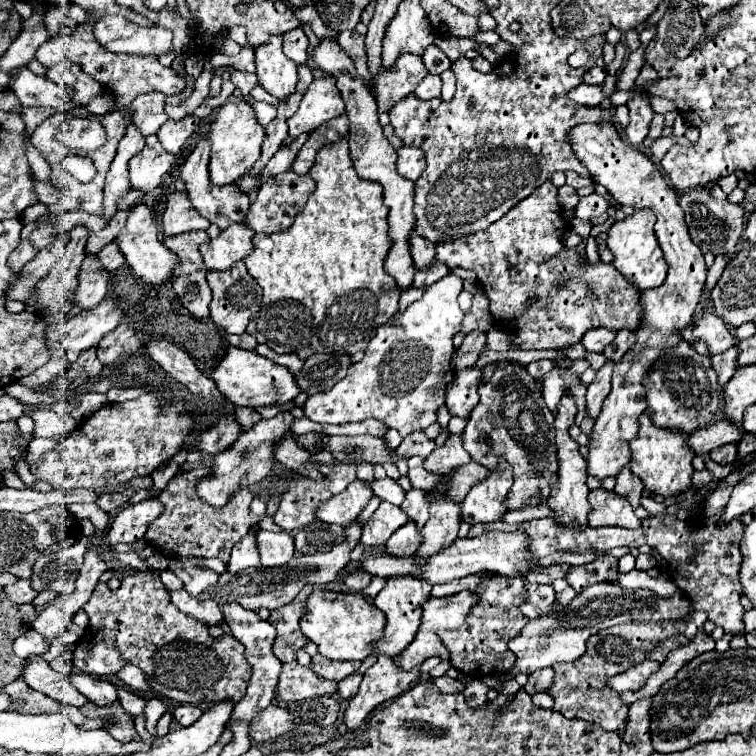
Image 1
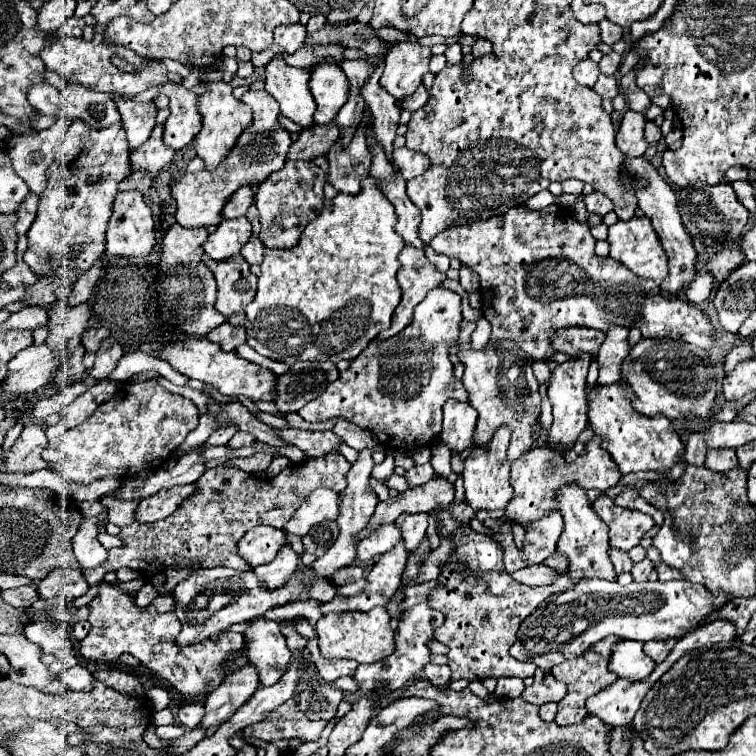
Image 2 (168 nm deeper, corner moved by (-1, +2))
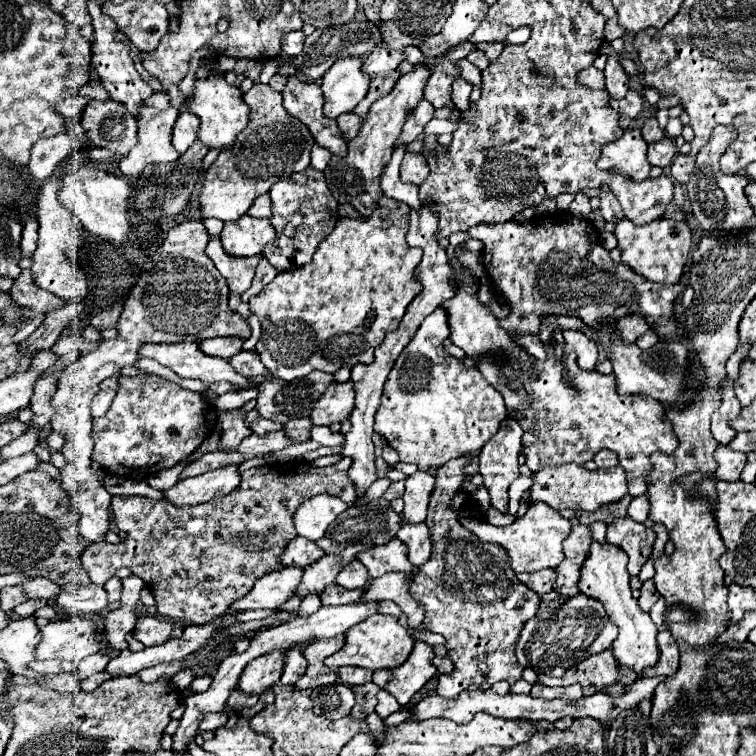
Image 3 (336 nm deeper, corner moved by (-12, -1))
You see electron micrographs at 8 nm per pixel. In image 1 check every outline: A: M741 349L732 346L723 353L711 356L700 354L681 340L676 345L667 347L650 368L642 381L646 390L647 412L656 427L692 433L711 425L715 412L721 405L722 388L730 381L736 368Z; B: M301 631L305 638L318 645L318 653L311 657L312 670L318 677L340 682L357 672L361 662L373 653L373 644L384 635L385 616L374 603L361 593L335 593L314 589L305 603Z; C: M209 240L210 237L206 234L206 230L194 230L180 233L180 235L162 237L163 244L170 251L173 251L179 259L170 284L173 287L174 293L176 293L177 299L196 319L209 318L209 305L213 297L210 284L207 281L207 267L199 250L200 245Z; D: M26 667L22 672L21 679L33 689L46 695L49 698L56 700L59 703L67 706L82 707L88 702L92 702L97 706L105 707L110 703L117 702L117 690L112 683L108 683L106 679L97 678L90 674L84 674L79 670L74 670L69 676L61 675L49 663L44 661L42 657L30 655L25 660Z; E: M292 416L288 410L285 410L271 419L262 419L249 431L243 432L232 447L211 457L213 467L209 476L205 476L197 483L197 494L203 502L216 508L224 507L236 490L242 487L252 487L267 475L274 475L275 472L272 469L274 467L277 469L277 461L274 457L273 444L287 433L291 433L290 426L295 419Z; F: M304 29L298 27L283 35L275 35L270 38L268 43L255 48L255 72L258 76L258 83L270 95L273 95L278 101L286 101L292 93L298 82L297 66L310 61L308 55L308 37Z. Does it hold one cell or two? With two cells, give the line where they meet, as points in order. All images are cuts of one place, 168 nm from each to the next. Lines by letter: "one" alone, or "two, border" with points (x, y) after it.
A: two, border (711, 356), (710, 362), (721, 389)
B: two, border (319, 652), (330, 659), (342, 661), (357, 660), (360, 662)
C: one
D: two, border (69, 676), (68, 678), (73, 686), (88, 701)
E: one
F: two, border (283, 35), (282, 51), (297, 65)

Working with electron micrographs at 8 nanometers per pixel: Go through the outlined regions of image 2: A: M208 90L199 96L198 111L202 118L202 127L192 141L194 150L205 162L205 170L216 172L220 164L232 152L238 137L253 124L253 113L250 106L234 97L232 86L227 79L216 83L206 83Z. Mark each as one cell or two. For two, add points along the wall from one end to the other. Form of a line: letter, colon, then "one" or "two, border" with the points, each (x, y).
A: one

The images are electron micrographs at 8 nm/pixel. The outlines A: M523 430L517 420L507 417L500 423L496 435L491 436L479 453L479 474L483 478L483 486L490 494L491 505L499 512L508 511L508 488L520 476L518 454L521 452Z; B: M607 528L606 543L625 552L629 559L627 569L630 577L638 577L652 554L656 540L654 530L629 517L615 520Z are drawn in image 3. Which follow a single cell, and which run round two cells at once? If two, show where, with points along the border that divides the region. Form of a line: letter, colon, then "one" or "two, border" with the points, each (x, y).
A: one
B: one

